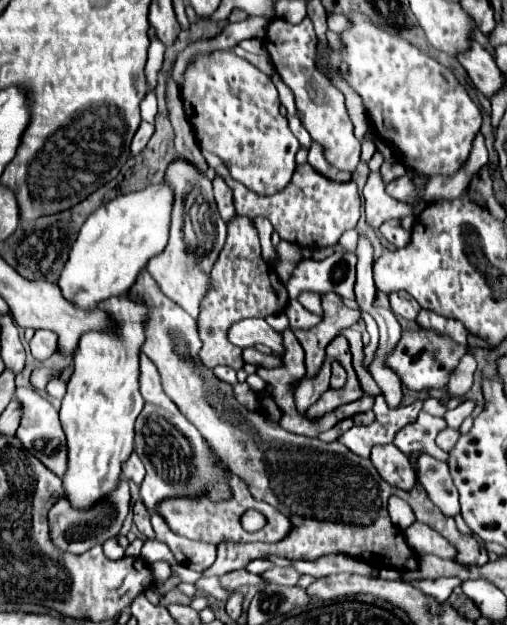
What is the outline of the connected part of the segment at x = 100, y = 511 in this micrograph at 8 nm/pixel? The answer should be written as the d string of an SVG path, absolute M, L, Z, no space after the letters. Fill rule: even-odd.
M125 478L119 480L115 492L111 492L105 498L101 498L99 502L95 502L89 510L73 508L67 498L61 498L49 512L49 528L51 528L53 544L59 546L61 550L67 550L73 554L83 554L89 548L103 544L109 538L115 538L123 526L123 520L129 514L129 502L131 502L131 494L129 494L129 484Z

